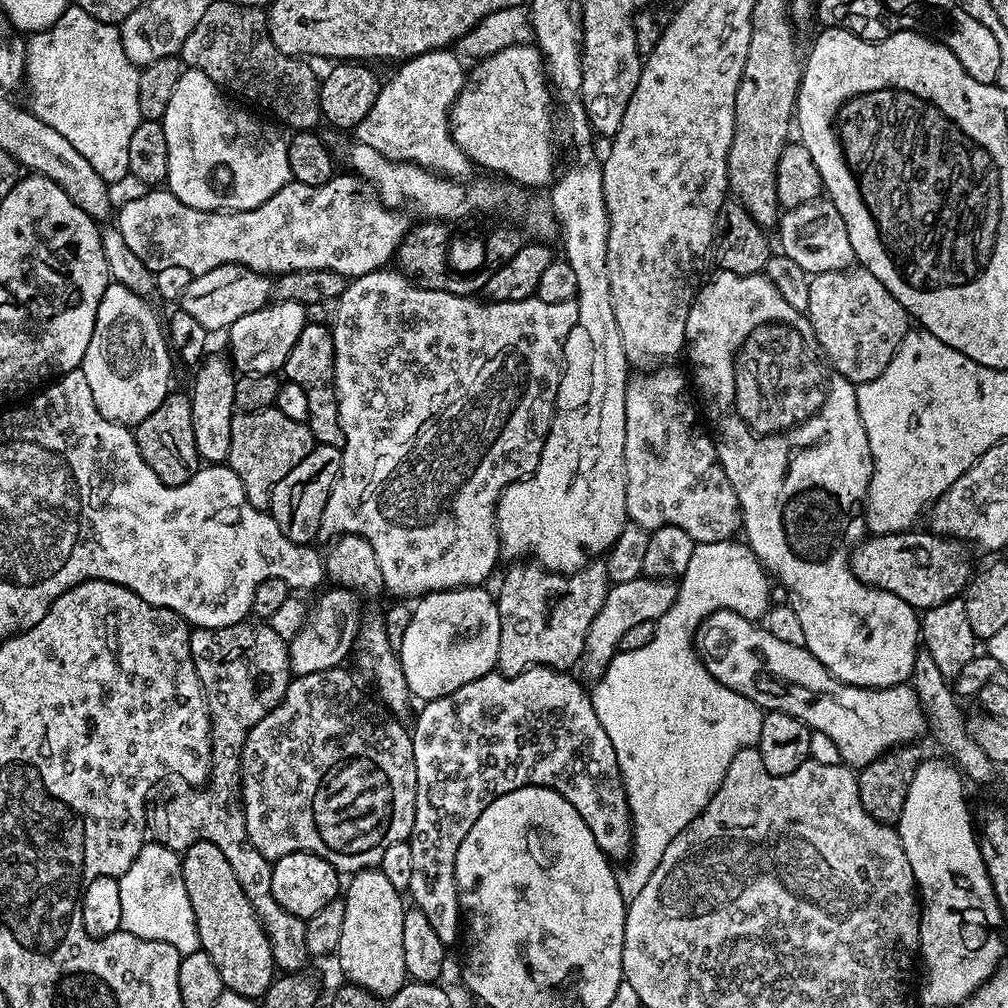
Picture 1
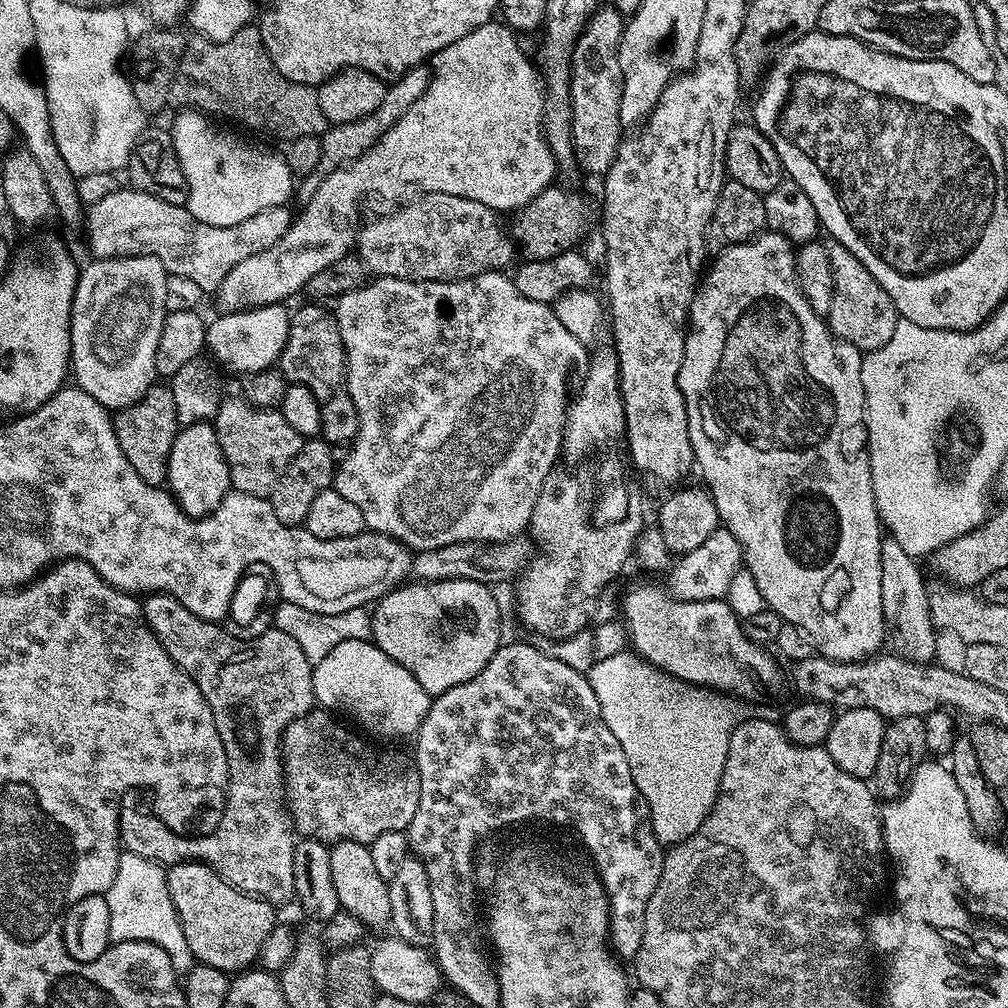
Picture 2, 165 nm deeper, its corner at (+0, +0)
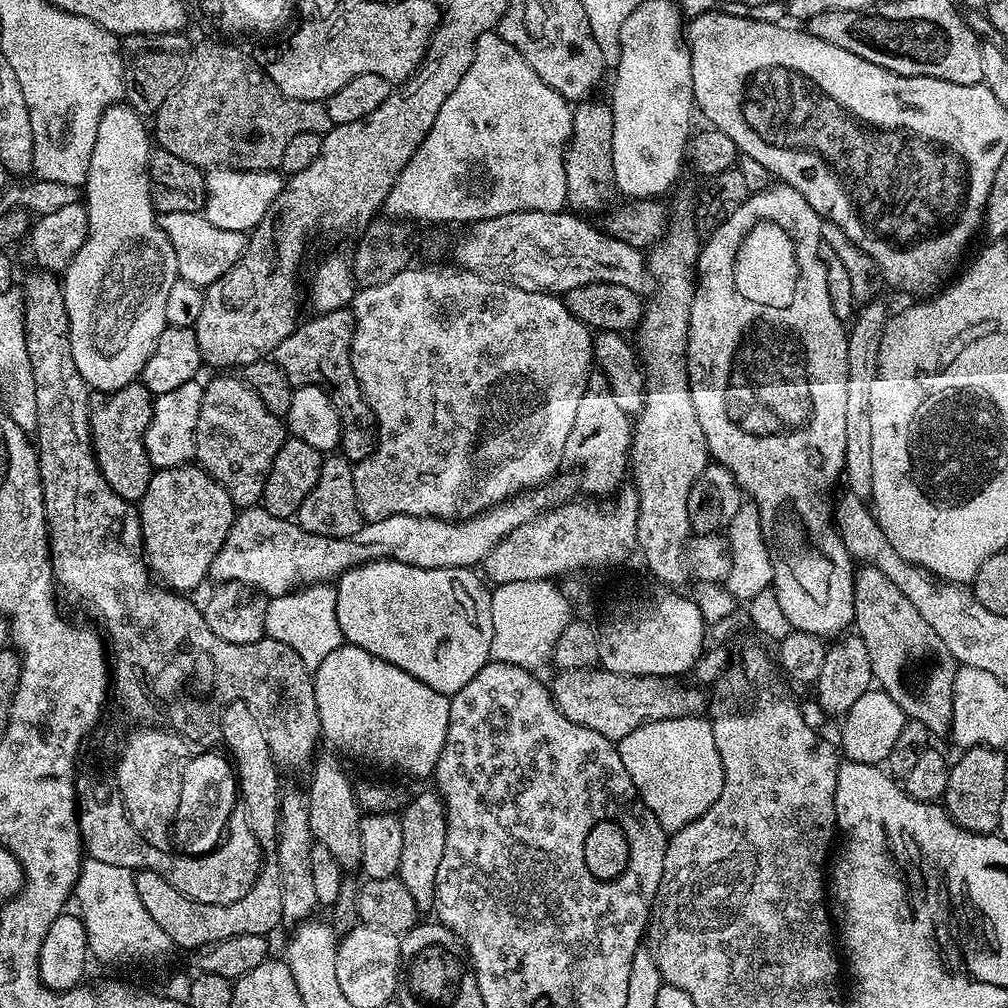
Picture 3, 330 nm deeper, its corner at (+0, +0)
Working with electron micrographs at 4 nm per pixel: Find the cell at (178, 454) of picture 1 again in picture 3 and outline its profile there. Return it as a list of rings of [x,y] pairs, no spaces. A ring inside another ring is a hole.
[[[139,382],[127,384],[113,392],[96,392],[91,397],[89,424],[97,464],[114,490],[126,500],[138,502],[146,494],[153,474],[151,458],[144,445],[144,436],[152,421],[154,397],[146,386]]]

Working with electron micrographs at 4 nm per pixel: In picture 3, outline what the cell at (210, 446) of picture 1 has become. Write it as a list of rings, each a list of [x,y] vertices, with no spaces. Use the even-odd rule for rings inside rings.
[[[199,466],[161,468],[153,471],[138,507],[144,535],[142,552],[155,579],[157,576],[161,585],[180,594],[198,587],[211,573],[214,558],[232,528],[234,505],[230,494]]]

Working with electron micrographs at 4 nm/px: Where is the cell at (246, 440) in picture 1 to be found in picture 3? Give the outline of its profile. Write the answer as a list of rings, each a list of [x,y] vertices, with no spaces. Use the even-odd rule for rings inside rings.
[[[216,374],[212,381],[204,384],[194,456],[199,467],[227,490],[233,505],[243,510],[263,501],[270,466],[286,439],[286,424],[239,375],[232,375],[236,374]]]

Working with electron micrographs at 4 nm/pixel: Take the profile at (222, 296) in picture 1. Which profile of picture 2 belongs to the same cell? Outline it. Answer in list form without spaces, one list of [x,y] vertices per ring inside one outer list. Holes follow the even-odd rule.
[[[489,22],[436,53],[436,68],[432,81],[426,86],[426,94],[422,94],[366,154],[342,168],[335,168],[321,179],[318,190],[314,190],[304,209],[293,219],[288,233],[274,242],[270,250],[246,258],[246,262],[240,262],[226,274],[214,293],[219,311],[242,312],[267,304],[283,305],[295,292],[303,293],[314,274],[326,270],[326,266],[338,262],[338,258],[349,255],[357,247],[358,229],[362,224],[360,200],[368,195],[412,198],[425,192],[458,194],[482,202],[482,206],[493,208],[497,214],[512,214],[538,198],[542,190],[553,187],[555,180],[552,179],[558,176],[558,169],[544,137],[546,89],[537,65],[528,61],[516,39],[517,33],[507,24]]]

